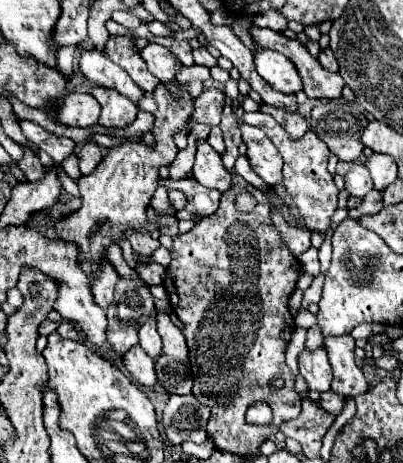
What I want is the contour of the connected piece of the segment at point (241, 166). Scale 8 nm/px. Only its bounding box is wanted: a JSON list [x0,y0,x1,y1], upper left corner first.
[234,156,264,186]

